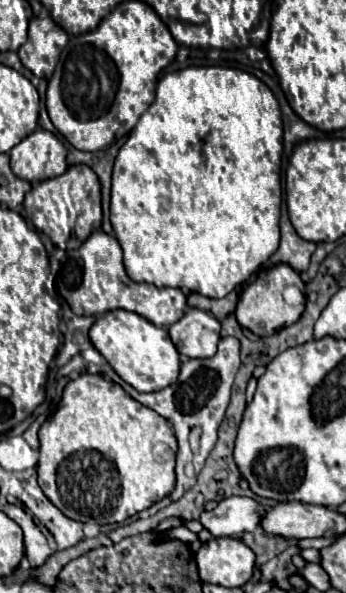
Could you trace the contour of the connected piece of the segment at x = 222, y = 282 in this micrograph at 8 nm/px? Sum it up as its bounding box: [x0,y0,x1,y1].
[110,67,282,297]

